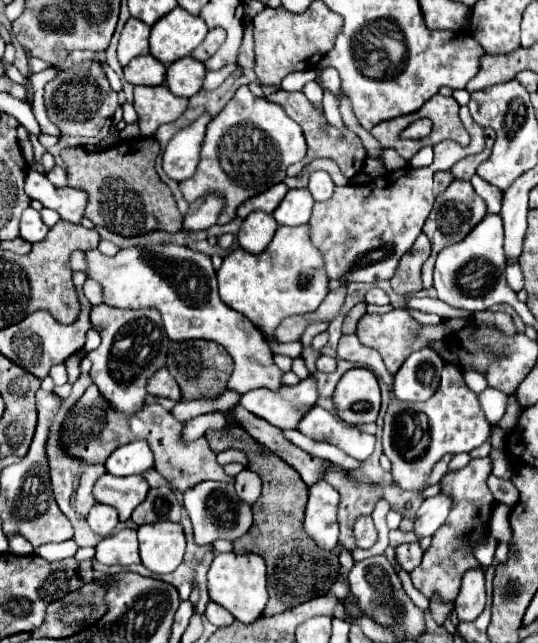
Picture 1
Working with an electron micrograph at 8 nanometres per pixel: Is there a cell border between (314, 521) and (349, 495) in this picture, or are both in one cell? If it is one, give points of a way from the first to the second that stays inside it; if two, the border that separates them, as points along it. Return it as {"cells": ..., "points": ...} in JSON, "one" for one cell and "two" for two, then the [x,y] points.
{"cells":"two","points":[[322,481],[322,483],[332,485],[340,494],[340,504],[337,512],[339,543]]}

